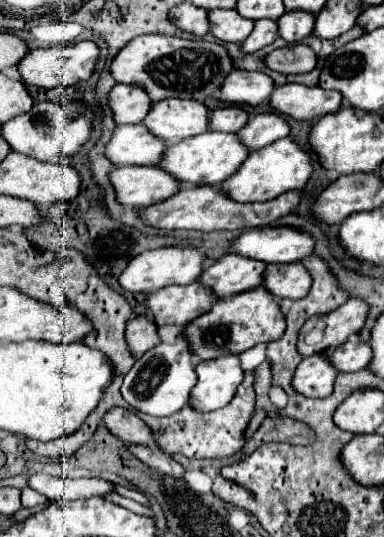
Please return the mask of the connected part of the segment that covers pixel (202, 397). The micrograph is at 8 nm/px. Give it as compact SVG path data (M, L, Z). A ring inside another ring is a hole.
M218 357L200 361L196 367L198 383L192 389L190 405L198 411L214 411L224 407L244 379L240 359Z

